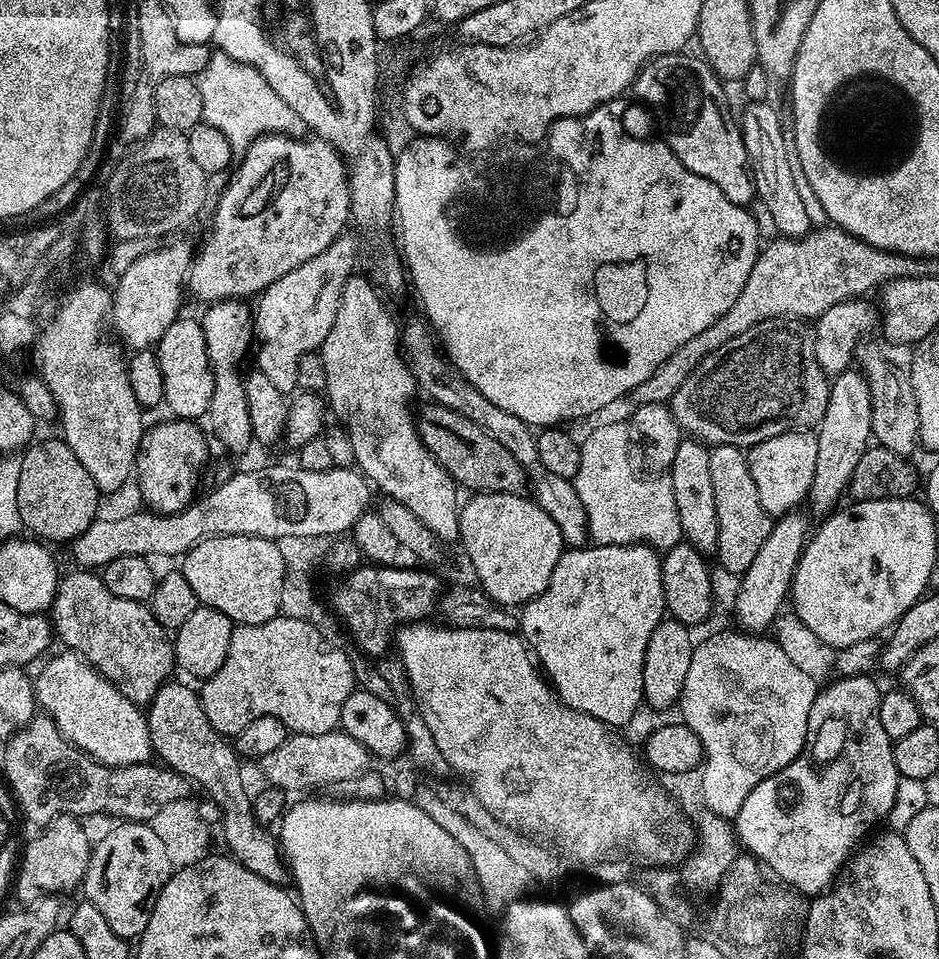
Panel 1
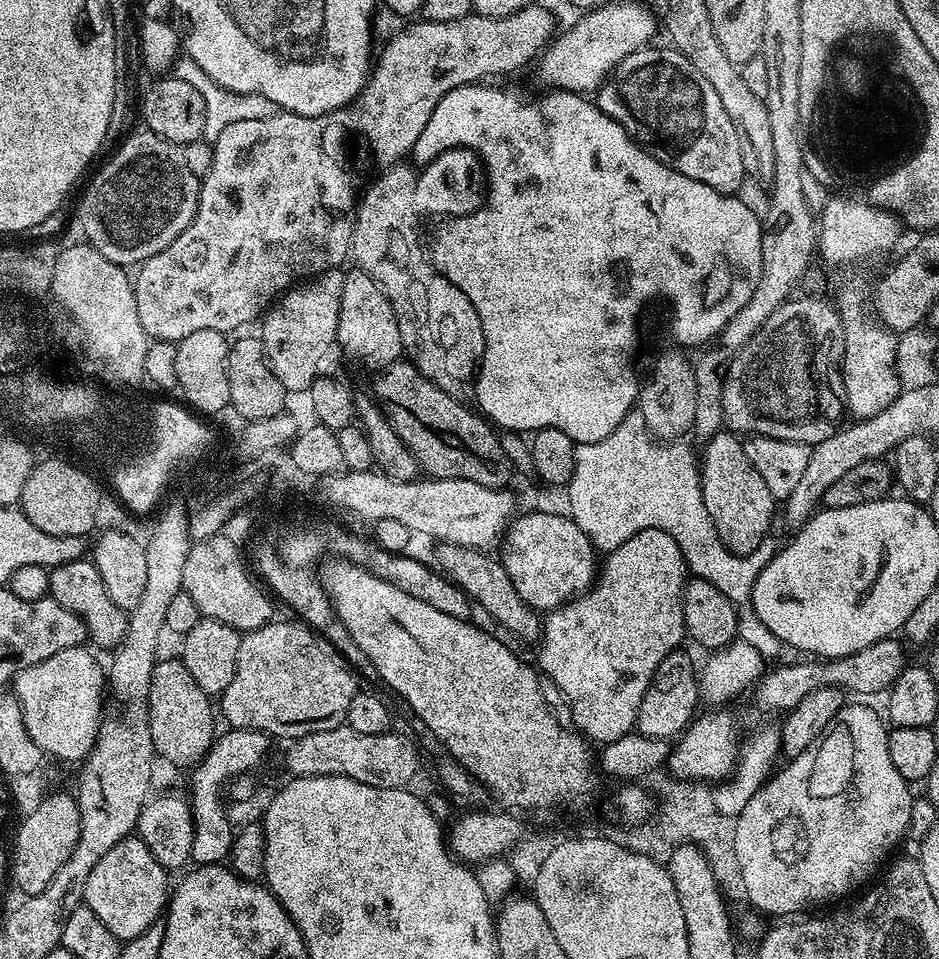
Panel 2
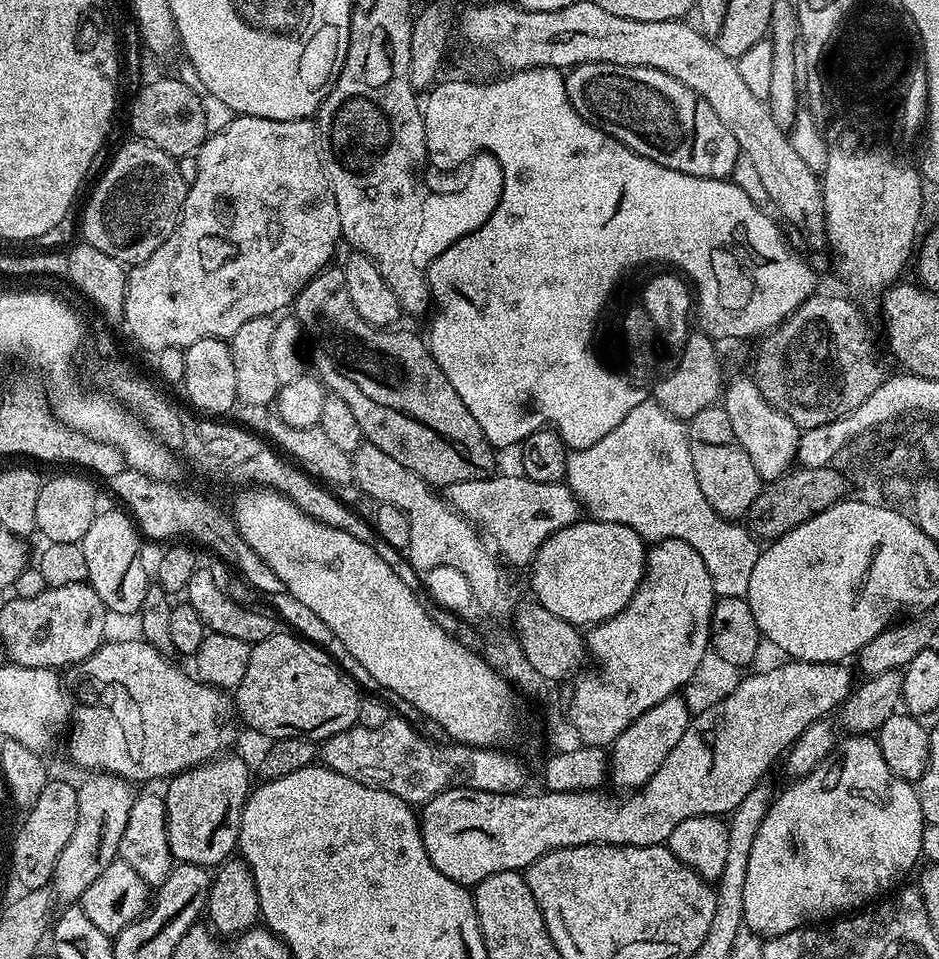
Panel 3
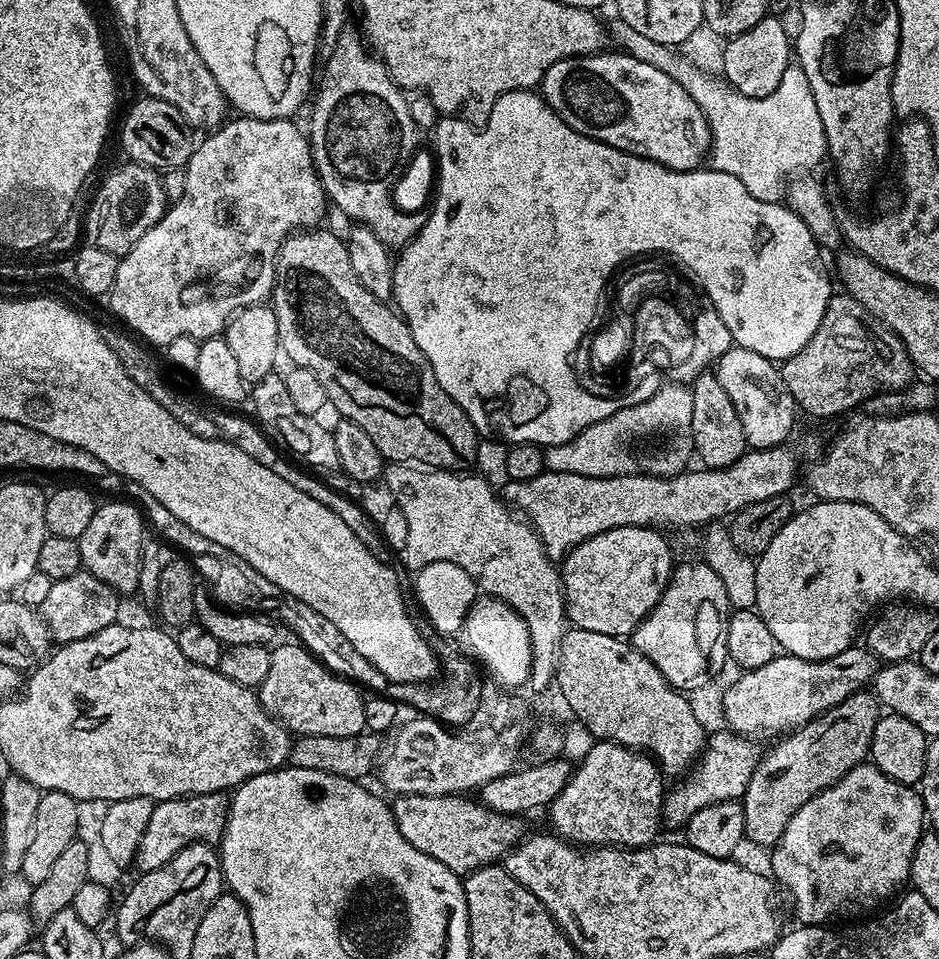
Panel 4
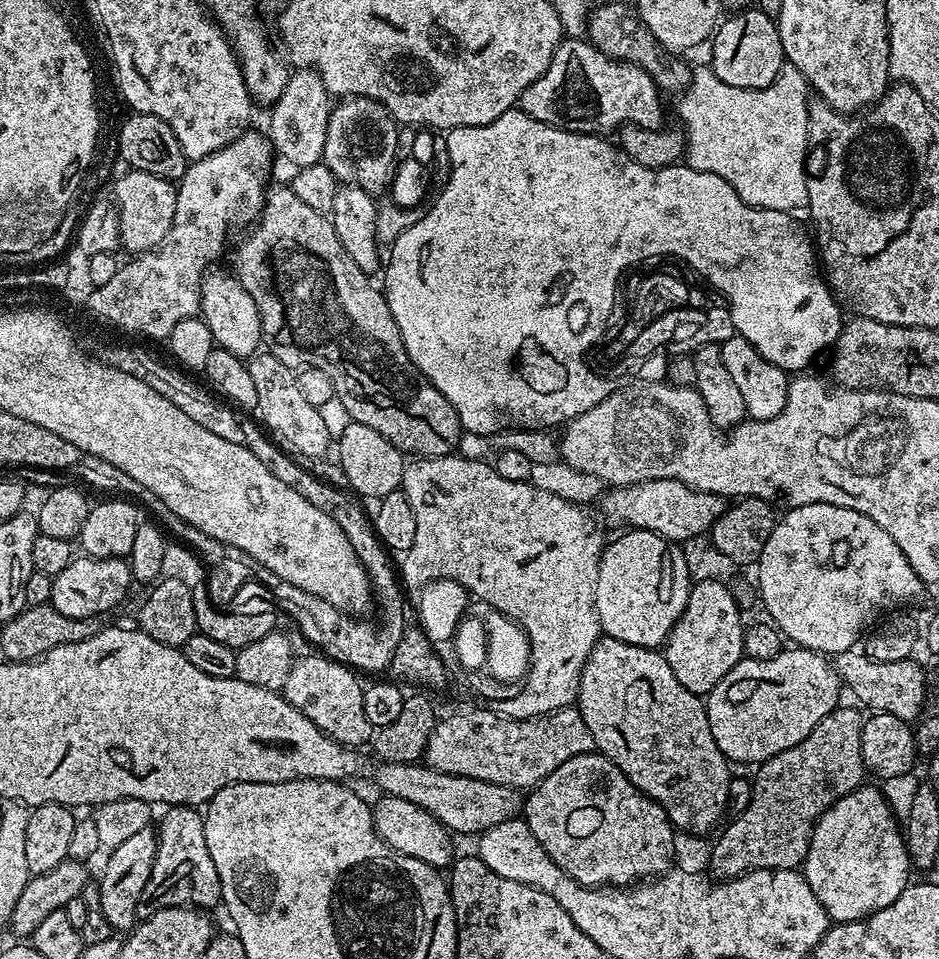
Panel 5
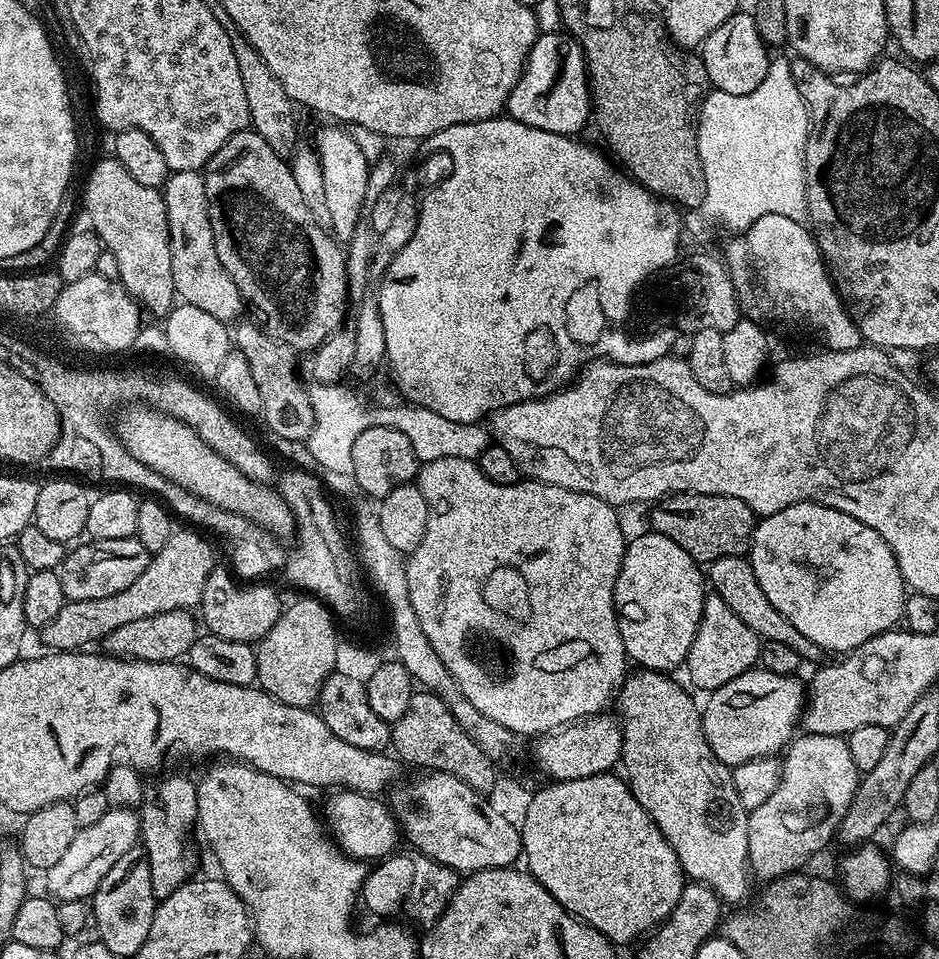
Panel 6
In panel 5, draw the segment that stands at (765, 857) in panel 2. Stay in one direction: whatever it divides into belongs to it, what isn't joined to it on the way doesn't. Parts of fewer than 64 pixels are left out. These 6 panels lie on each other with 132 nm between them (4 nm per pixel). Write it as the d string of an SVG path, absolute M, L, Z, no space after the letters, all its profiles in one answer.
M861 786L850 794L838 798L834 806L827 808L812 826L808 853L802 865L806 882L814 890L814 898L822 902L829 921L847 924L849 920L865 920L878 910L890 906L898 894L910 883L910 861L904 845L901 825L892 817L888 800L876 788Z

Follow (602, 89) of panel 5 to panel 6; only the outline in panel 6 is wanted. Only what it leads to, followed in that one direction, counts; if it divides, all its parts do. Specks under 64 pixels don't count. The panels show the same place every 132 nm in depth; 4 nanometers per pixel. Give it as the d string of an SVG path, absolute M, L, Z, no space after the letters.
M541 32L537 36L532 52L528 56L528 63L524 66L524 72L518 78L518 82L512 88L508 96L506 112L509 117L526 126L534 126L538 130L546 130L554 134L572 136L584 123L589 123L592 97L588 90L588 69L584 66L584 52L580 49L580 43L574 37L559 32Z

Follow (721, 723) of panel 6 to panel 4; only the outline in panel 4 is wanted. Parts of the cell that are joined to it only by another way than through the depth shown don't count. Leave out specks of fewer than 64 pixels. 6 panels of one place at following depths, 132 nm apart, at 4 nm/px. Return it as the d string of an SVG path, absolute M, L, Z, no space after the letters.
M853 646L825 660L803 660L777 654L766 666L749 668L724 692L724 720L740 736L761 738L771 732L787 734L838 706L855 692L863 692L876 678L878 661L864 646Z

